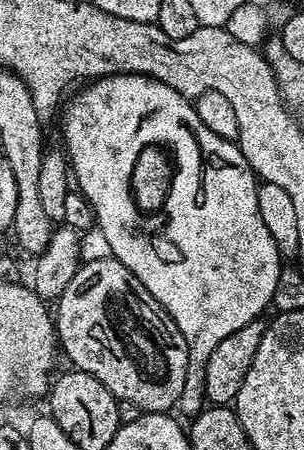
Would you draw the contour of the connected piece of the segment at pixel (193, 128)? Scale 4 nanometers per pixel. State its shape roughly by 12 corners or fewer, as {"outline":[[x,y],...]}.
{"outline":[[151,75],[65,107],[108,254],[207,357],[283,257],[232,138]]}

